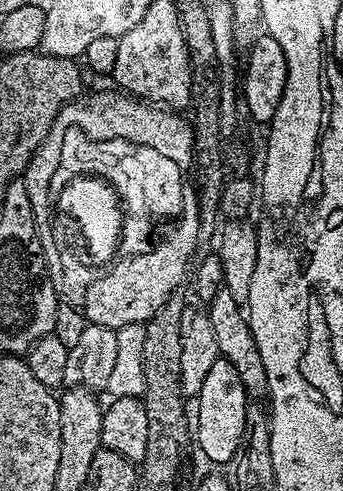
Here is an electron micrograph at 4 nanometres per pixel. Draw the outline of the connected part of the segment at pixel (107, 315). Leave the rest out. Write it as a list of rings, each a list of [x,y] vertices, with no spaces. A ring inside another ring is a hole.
[[[122,91],[115,92],[95,92],[92,96],[86,94],[80,95],[78,98],[66,104],[59,111],[57,118],[53,122],[53,126],[49,130],[49,134],[43,140],[43,145],[36,150],[31,156],[30,167],[34,170],[26,173],[25,179],[27,186],[31,190],[31,201],[33,202],[33,210],[35,211],[35,222],[37,225],[37,239],[43,243],[43,257],[47,259],[47,271],[51,278],[51,283],[55,285],[55,291],[67,304],[72,304],[79,312],[87,315],[86,319],[97,326],[109,326],[113,329],[119,329],[123,326],[129,326],[130,323],[144,323],[154,314],[160,306],[169,299],[173,293],[180,287],[179,283],[188,275],[189,268],[173,268],[167,270],[167,282],[161,282],[161,288],[153,286],[147,290],[137,290],[135,286],[129,290],[131,296],[121,296],[123,290],[119,290],[119,278],[133,278],[133,268],[137,268],[137,250],[133,254],[121,254],[121,246],[123,246],[123,226],[125,226],[125,208],[113,188],[113,178],[107,178],[103,174],[97,172],[83,172],[79,174],[75,180],[65,182],[57,192],[53,192],[53,180],[57,176],[57,160],[59,160],[59,150],[61,150],[61,142],[63,136],[67,136],[67,154],[73,158],[75,154],[83,154],[81,150],[81,132],[83,130],[75,130],[75,126],[79,128],[83,124],[83,128],[89,130],[89,122],[95,122],[95,126],[107,128],[105,132],[109,134],[107,140],[121,140],[127,148],[139,148],[139,150],[155,150],[155,152],[163,152],[163,154],[173,154],[177,156],[177,160],[185,166],[185,168],[193,168],[193,153],[195,150],[195,139],[191,133],[191,125],[186,119],[183,120],[178,111],[164,110],[159,106],[152,106],[150,103],[144,102],[130,94],[124,94]],[[87,116],[93,116],[93,120],[89,120]],[[77,180],[95,180],[103,186],[107,186],[113,192],[115,198],[115,206],[117,206],[117,216],[119,216],[119,228],[117,228],[117,236],[115,236],[115,244],[111,254],[107,254],[105,258],[95,258],[91,244],[89,244],[89,236],[55,236],[49,234],[49,226],[47,226],[47,214],[59,214],[59,212],[71,212],[69,208],[63,208],[63,192],[67,192],[69,184],[73,188],[73,182]]]

